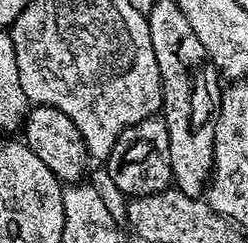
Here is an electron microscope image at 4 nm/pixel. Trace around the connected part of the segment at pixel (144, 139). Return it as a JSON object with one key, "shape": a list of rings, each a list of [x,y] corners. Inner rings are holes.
{"shape":[[[160,116],[148,117],[146,121],[135,123],[119,135],[111,155],[103,163],[103,168],[115,179],[115,187],[125,193],[126,198],[155,195],[173,185],[171,171],[171,139],[167,139],[167,127]]]}

